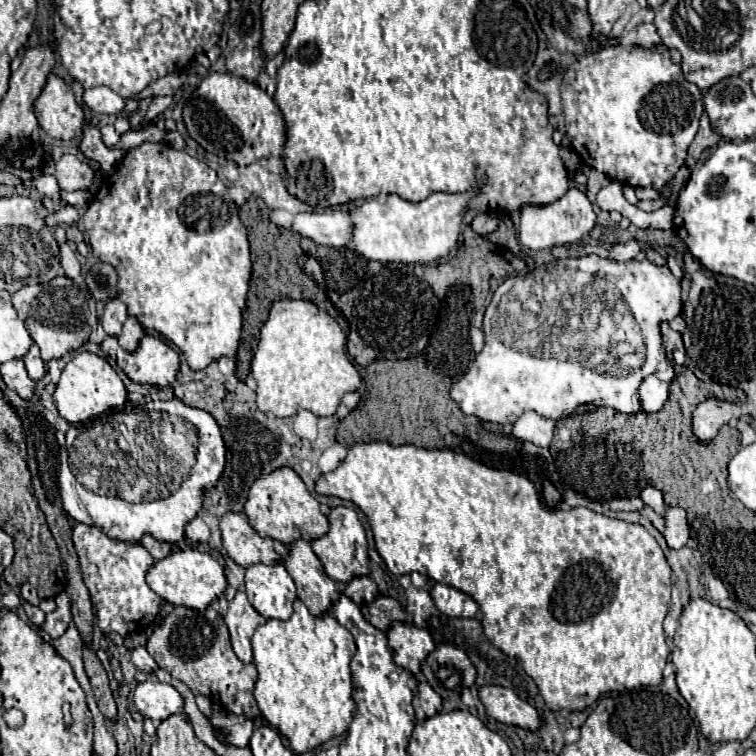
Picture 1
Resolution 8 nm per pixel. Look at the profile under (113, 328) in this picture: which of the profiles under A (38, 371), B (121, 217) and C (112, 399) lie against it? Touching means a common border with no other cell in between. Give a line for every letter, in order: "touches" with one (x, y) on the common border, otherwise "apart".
A: apart
B: touches (125, 305)
C: apart

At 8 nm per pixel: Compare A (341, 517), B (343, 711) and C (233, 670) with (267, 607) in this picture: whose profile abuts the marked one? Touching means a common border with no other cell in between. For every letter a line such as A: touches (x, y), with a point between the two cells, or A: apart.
A: apart
B: touches (289, 617)
C: apart

